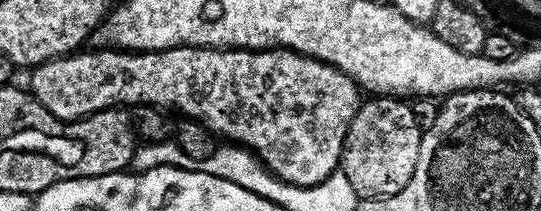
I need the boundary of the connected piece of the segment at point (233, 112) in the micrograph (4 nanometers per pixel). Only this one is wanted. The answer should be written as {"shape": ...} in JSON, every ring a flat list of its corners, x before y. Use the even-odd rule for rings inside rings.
{"shape":[[171,48,170,50,166,50,165,52,130,52,127,50,119,50,120,52,88,52,89,50,81,51,79,54,73,54,71,56,65,56,59,60,52,60,49,64,42,64,39,68,35,69,31,73,32,76,32,88,30,87,31,95,36,97,36,100,41,104,41,106,45,107,46,110,50,112,50,114,56,116,57,120,65,121,65,122,75,122,77,120,84,119,85,116,92,116,96,112,107,112,109,110,120,110,125,106,124,104,136,104,132,106,147,106,150,108,158,108,161,110,171,110,173,113,181,112,184,115,184,118,187,118,189,121,202,124,205,128,208,129,209,132,215,134,217,137,223,138,225,136,225,141,231,142,233,145,246,148,249,152,260,157,265,168,268,169,269,172,272,173,273,176,277,176,279,180,285,180,288,184,293,184,294,186,298,186,299,188,313,188,314,186,318,186,322,182,326,182,330,179,335,172,341,167,340,159,342,158,342,154,344,153,344,143,346,142,346,138,348,137,348,131,350,130,350,126,354,122,354,118,360,112,362,107,362,99,360,100,360,96,362,97,361,89,358,87,356,81,351,80,349,76,345,72,340,72,337,68,330,66,329,64,324,64,321,60,314,60,311,56,302,56,299,52,289,52,287,50,269,50,266,52,249,52,247,50,225,50,222,48]]}

